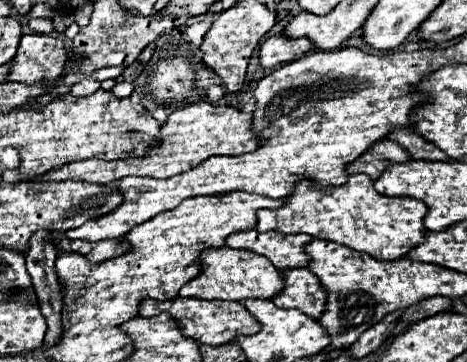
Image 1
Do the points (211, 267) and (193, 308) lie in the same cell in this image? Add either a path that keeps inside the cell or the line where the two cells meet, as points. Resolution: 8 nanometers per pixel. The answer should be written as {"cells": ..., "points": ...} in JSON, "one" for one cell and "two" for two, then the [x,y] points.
{"cells":"two","points":[[179,296],[183,298],[203,299],[206,301],[224,300],[239,301],[244,303]]}

